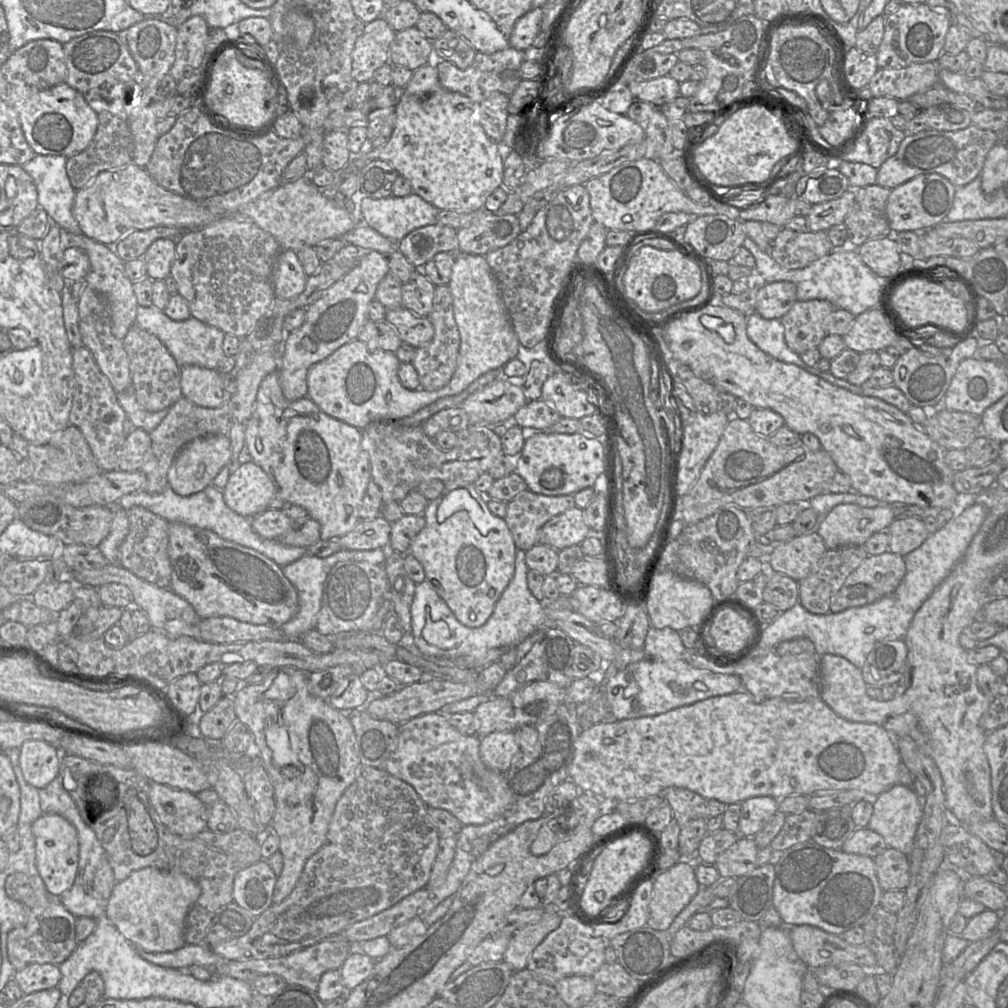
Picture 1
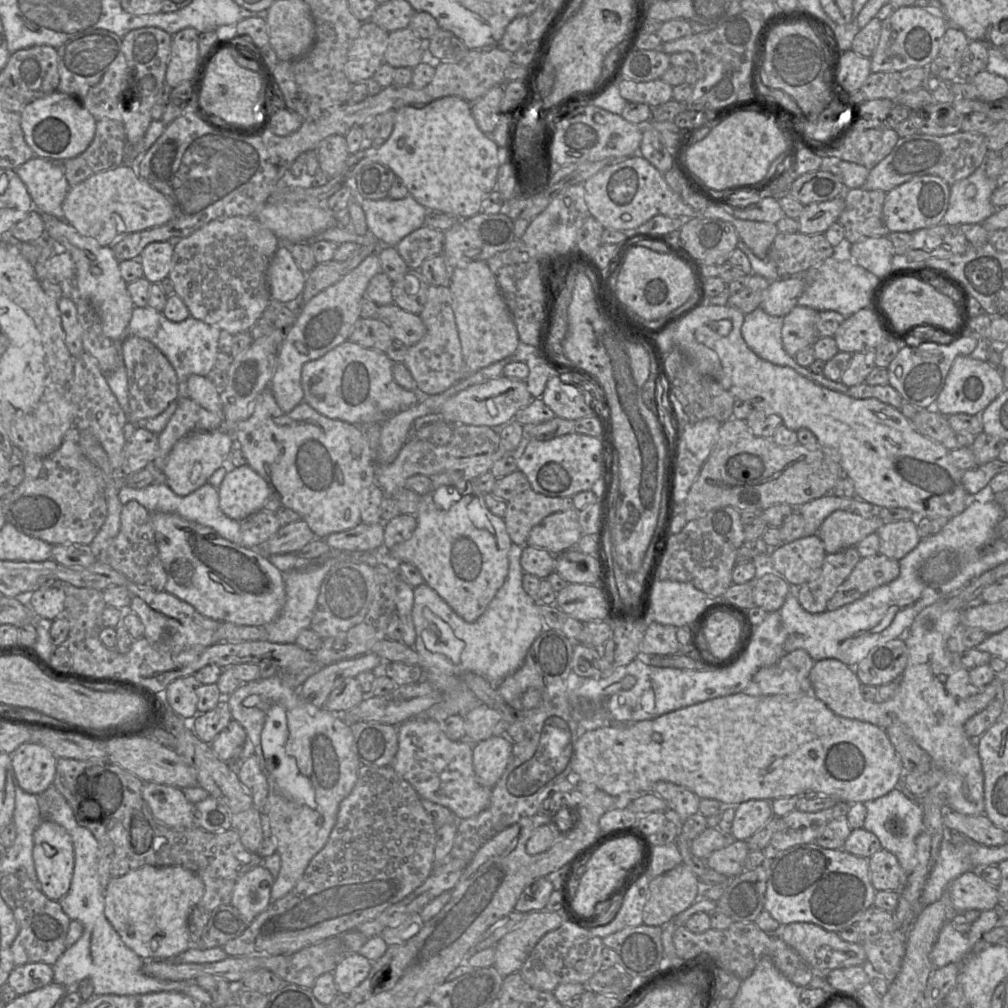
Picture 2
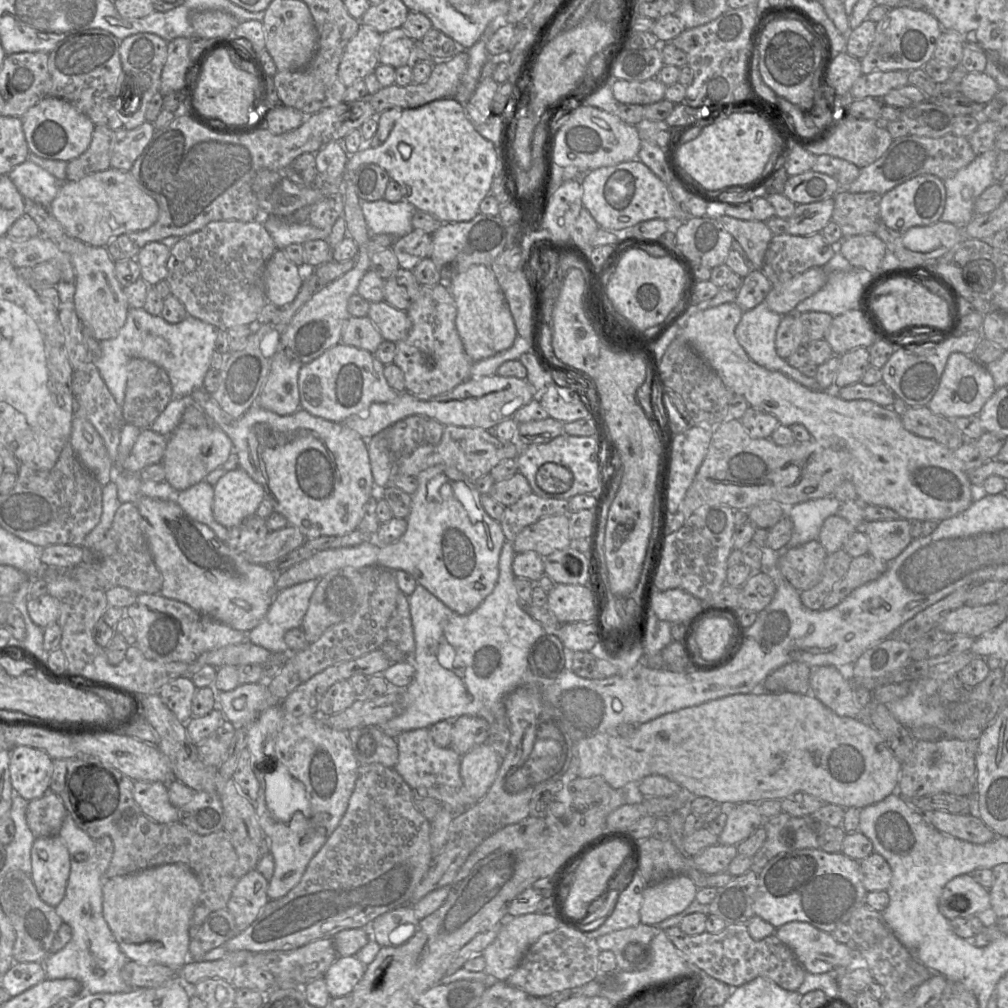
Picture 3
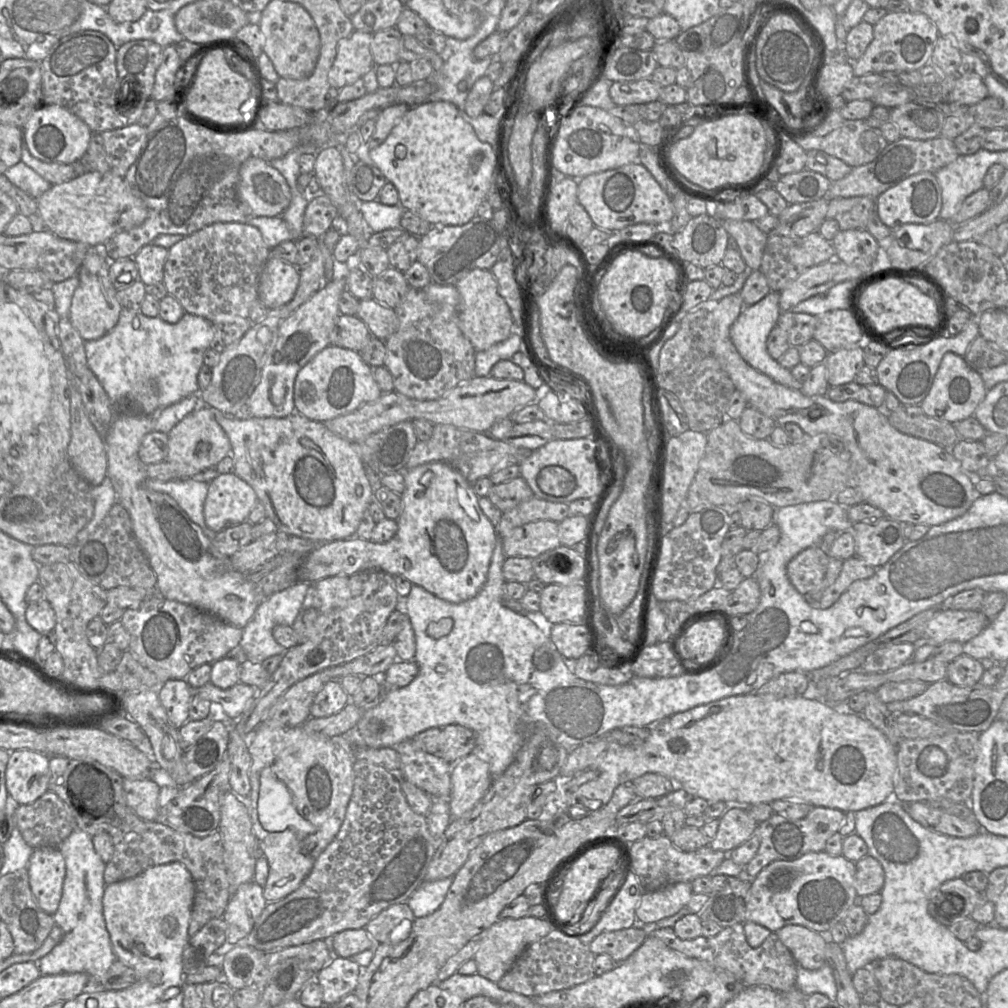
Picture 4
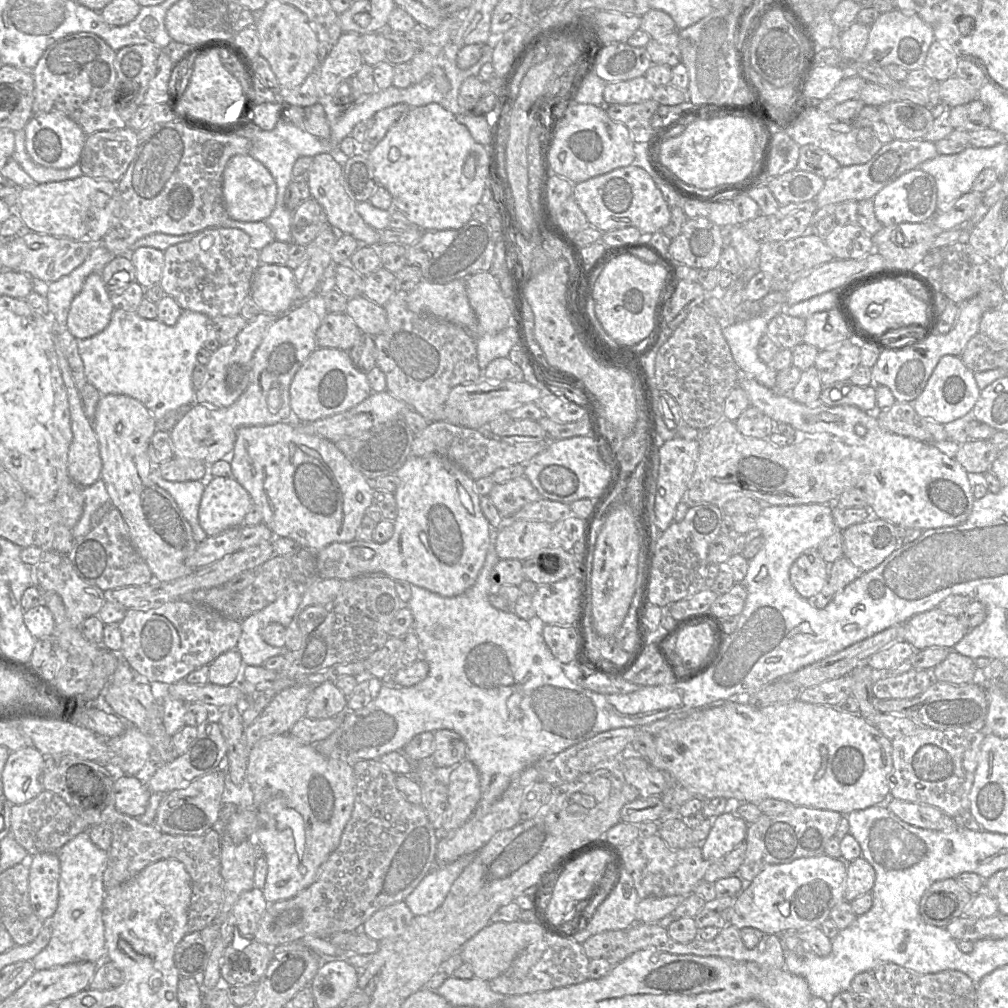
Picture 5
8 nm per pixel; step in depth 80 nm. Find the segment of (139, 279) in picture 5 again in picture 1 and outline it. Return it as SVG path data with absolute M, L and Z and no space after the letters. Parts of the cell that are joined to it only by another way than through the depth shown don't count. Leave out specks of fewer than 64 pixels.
M160 238L146 250L142 259L151 280L164 280L170 276L171 266L176 255L176 240Z

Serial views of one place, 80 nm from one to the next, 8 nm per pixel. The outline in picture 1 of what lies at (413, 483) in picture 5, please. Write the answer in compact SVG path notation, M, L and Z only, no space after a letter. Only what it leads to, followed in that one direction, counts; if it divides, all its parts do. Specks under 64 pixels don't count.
M445 481L444 485L443 493L430 500L424 510L426 525L414 537L408 553L421 563L426 580L433 584L456 618L467 627L477 628L490 618L498 599L514 576L517 547L504 518L489 510L487 494L479 492L474 483Z

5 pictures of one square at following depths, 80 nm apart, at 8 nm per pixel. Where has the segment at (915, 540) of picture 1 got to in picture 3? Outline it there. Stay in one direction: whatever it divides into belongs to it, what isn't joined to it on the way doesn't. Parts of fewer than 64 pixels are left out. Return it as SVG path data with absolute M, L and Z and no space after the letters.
M906 519L865 521L860 529L869 538L870 545L868 554L884 562L896 558L913 540L910 534L911 522Z

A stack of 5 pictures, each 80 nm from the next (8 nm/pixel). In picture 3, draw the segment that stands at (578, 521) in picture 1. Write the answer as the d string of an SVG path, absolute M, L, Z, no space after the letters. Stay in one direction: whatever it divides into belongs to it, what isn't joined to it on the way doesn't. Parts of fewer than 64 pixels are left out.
M569 515L545 516L525 527L512 542L515 553L535 551L547 556L572 544Z

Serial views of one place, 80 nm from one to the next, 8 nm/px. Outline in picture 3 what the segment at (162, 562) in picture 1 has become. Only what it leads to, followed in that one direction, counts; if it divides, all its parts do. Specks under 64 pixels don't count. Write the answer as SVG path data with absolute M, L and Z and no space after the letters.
M134 502L121 503L115 512L113 522L102 540L91 547L83 547L82 561L78 564L92 572L96 578L98 586L107 590L111 587L125 587L137 594L160 593L163 578L156 567L146 537L141 529L141 516Z

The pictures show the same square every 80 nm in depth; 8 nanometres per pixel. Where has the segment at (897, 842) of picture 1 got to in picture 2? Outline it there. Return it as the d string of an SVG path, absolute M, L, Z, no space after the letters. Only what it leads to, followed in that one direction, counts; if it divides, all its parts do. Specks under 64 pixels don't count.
M899 787L886 795L865 803L867 813L863 828L874 833L882 849L896 856L904 872L909 875L916 866L916 838L923 831L923 810L919 803L909 799Z

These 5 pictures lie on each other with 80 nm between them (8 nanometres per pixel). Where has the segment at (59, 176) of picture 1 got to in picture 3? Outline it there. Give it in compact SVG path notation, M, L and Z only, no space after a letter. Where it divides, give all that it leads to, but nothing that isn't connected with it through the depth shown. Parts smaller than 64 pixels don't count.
M26 159L7 174L24 198L48 208L62 184L34 162Z

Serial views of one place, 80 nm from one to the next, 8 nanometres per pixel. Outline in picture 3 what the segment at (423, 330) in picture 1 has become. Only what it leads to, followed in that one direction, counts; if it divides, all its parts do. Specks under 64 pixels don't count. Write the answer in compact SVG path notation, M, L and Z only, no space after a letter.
M372 302L368 315L384 340L394 343L403 340L411 329L411 321L405 311L381 302Z

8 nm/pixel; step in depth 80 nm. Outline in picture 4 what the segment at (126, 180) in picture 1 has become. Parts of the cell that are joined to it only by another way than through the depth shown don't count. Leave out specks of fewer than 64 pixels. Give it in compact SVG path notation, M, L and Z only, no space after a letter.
M87 172L61 184L53 184L36 198L36 202L44 229L59 238L83 243L92 248L103 248L113 235L140 226L148 216L146 204L131 191L124 178L100 172Z

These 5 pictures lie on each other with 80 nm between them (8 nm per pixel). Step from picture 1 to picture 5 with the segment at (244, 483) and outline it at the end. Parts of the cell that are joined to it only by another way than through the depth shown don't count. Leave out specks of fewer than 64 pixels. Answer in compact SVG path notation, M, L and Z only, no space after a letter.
M208 477L202 494L198 519L208 537L240 527L252 506L248 492L234 479Z

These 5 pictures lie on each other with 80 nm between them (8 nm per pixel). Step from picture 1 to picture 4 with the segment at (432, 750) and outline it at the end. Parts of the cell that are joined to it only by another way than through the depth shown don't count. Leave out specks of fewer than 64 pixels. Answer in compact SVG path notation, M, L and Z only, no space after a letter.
M412 740L401 742L396 748L400 755L400 777L403 780L421 788L431 797L450 797L451 763L416 748Z

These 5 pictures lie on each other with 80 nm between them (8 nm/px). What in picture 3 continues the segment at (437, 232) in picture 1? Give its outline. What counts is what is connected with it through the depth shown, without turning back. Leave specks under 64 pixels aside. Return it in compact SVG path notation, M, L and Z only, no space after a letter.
M414 229L409 234L397 238L391 248L400 268L412 270L422 259L430 256L432 237L422 230Z

